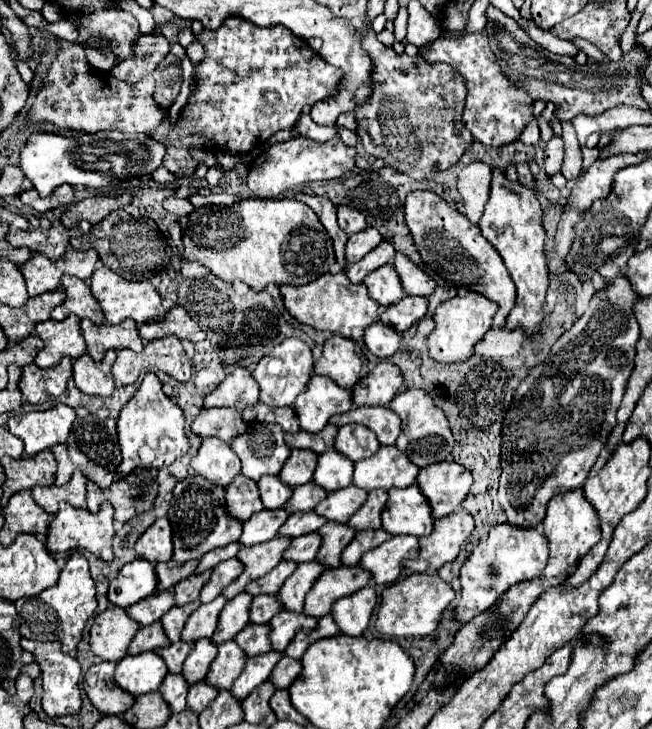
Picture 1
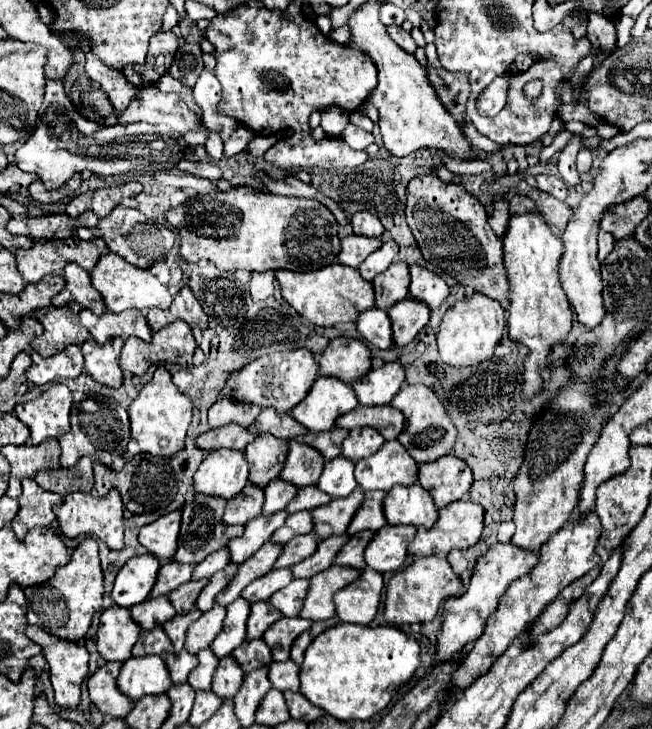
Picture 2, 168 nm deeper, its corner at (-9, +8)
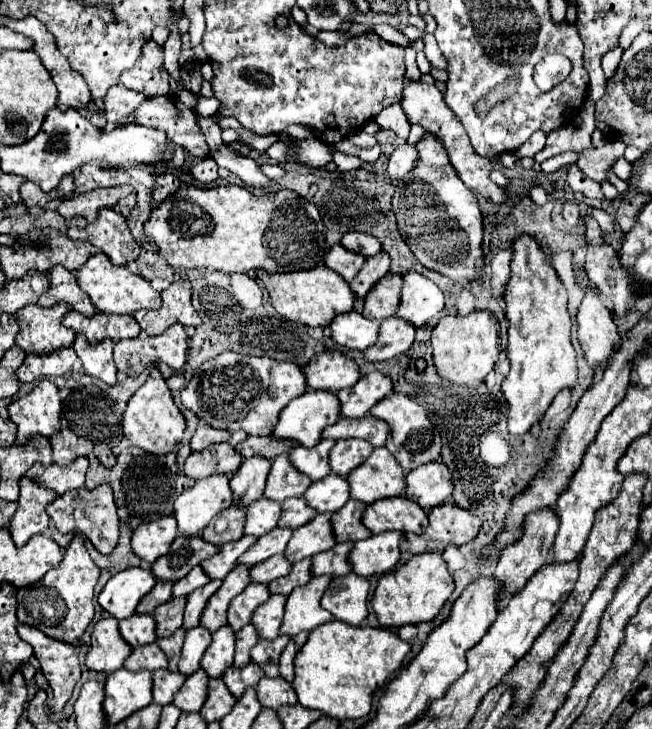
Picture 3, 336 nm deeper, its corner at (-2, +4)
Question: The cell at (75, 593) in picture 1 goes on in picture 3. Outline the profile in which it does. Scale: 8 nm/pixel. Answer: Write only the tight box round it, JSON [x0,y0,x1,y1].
[18,536,98,642]

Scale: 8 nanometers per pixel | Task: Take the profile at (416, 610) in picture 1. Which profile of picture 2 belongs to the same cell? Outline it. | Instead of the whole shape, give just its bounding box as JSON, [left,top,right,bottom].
[385,558,463,624]

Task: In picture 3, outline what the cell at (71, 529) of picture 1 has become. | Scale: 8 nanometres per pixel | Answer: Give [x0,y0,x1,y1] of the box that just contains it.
[46,484,118,554]

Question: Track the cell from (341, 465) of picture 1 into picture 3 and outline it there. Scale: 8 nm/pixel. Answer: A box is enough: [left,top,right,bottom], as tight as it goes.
[304,474,350,512]

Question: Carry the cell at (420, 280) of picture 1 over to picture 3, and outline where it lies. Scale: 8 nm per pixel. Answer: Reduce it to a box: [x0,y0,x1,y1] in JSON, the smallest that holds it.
[398,272,444,326]

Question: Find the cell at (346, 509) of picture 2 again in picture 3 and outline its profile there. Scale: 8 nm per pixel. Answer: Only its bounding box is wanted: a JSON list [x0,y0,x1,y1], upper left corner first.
[284,514,336,562]

